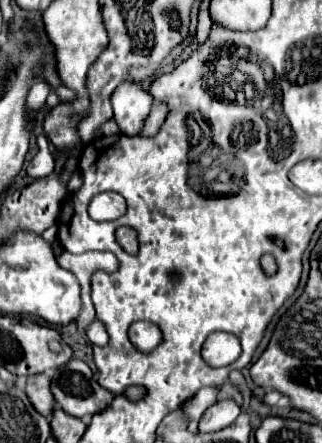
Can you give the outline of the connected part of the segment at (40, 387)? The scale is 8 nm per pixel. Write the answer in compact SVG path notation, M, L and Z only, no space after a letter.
M47 374L29 376L27 382L25 382L25 392L27 392L29 400L33 402L33 406L45 418L51 418L51 412L53 412L53 406L55 406L55 398L51 396L51 378Z

